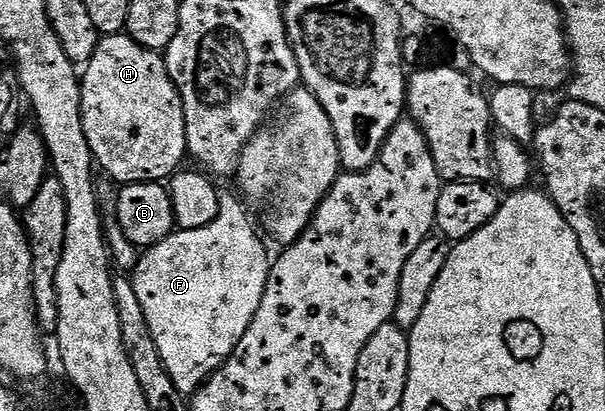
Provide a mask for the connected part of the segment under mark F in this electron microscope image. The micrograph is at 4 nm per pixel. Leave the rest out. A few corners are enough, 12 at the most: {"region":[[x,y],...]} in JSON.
{"region":[[248,206],[179,229],[130,278],[161,363],[195,394],[261,307]]}

